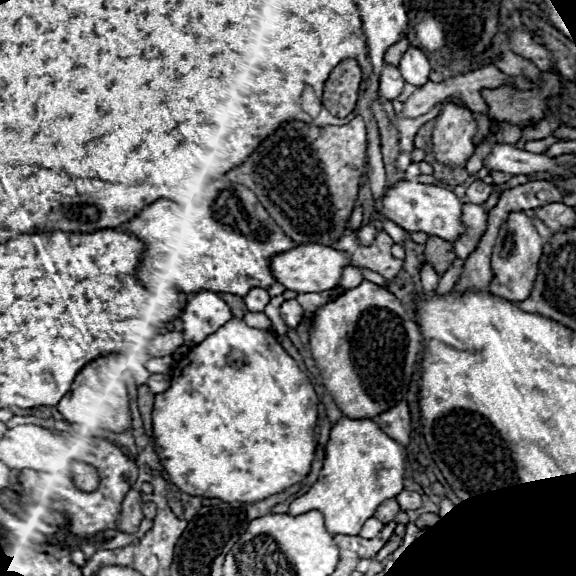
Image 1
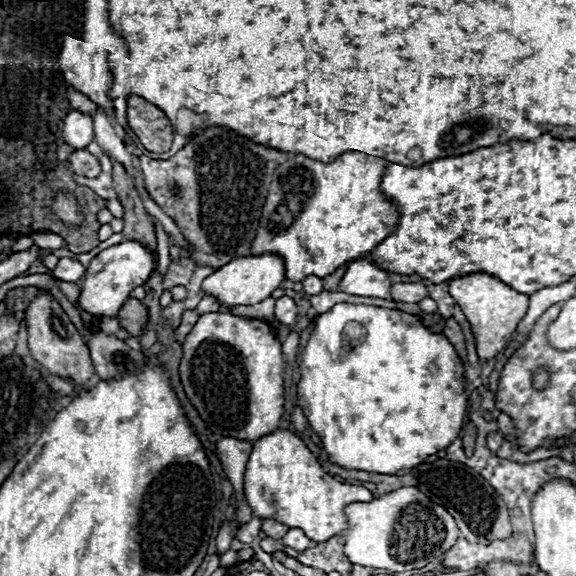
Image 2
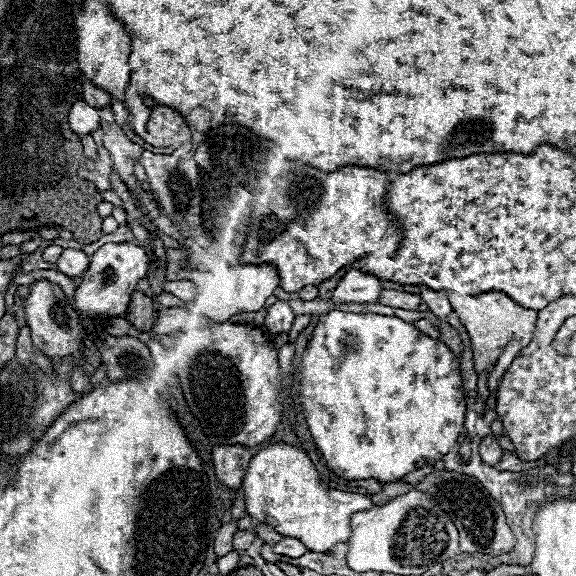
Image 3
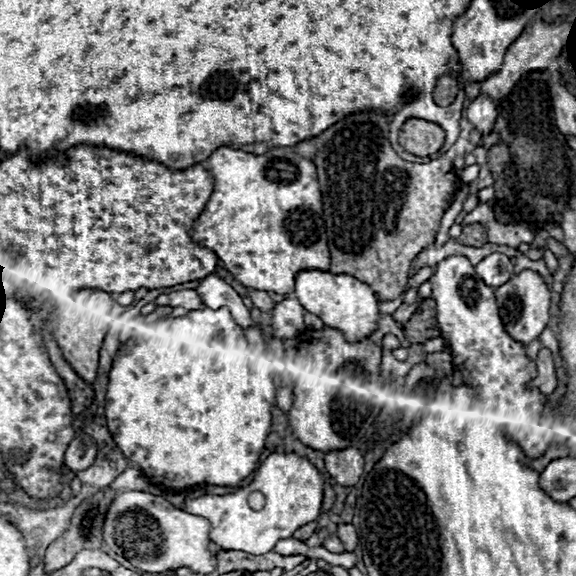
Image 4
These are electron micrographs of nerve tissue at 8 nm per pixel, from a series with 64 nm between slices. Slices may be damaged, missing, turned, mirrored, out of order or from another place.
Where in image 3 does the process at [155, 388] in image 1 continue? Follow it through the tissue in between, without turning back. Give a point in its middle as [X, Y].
[424, 326]

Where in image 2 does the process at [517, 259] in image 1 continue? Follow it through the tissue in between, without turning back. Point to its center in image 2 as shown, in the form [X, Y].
[52, 340]

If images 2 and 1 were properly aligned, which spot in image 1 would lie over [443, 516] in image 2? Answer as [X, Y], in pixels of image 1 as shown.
[229, 562]

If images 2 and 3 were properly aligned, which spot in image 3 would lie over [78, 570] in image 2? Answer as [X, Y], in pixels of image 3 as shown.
[77, 575]

